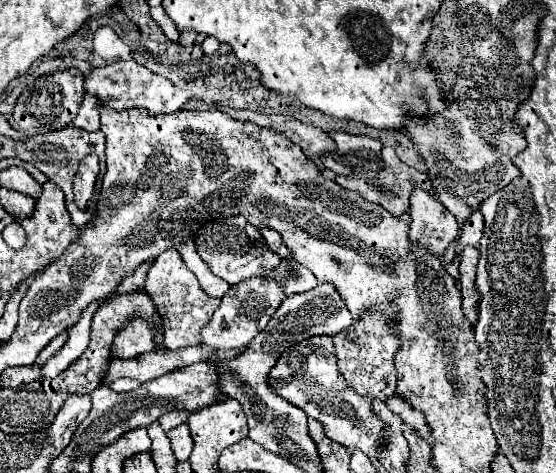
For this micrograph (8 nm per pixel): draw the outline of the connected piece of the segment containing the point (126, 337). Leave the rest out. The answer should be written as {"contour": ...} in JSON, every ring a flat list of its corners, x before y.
{"contour":[[139,317,125,323,113,341,113,357,129,359,145,351,153,351,157,347,155,333,155,327]]}

